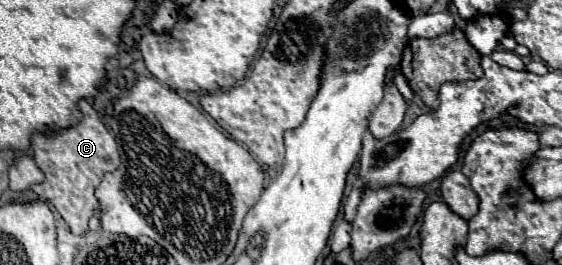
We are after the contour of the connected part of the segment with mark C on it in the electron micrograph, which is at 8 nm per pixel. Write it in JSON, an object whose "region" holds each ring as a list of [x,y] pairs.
{"region":[[[87,100],[79,102],[79,110],[83,112],[83,120],[79,126],[61,130],[57,134],[35,134],[31,152],[41,166],[41,172],[45,174],[45,180],[41,184],[35,184],[31,190],[39,196],[39,200],[49,202],[55,206],[55,210],[61,214],[69,230],[77,236],[87,234],[87,222],[97,210],[97,198],[95,188],[99,186],[105,172],[117,170],[121,164],[117,144],[113,136],[107,132],[103,122],[99,120],[97,112],[91,108]]]}

